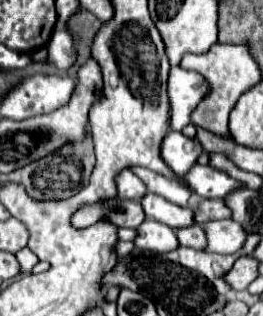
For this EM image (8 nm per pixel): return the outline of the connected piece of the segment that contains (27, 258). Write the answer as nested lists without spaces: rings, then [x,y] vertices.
[[[22,248],[20,252],[16,252],[16,258],[18,258],[18,262],[20,262],[24,274],[28,274],[28,272],[32,270],[32,266],[38,262],[36,254],[34,254],[30,248]]]

